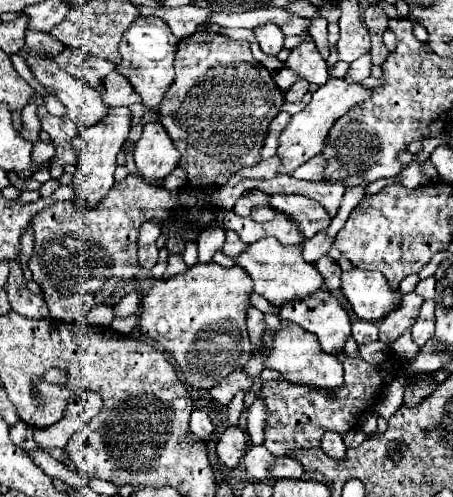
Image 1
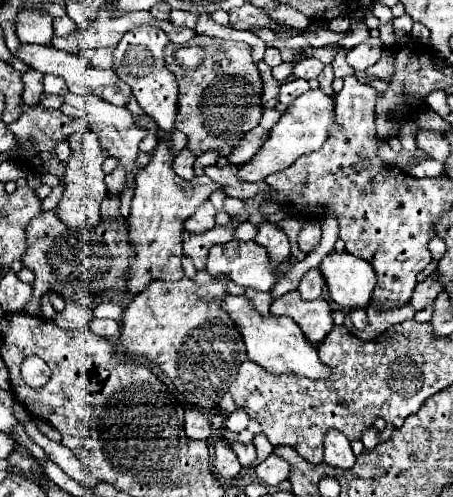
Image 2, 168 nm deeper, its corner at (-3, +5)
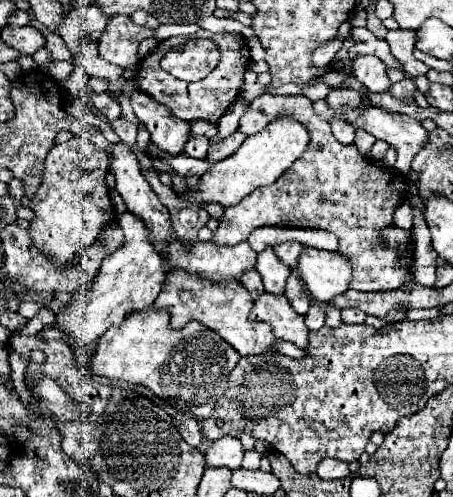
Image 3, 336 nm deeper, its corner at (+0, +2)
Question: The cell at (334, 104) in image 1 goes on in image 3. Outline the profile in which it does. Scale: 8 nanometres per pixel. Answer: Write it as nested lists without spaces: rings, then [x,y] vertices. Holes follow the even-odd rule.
[[[289,116],[269,122],[259,134],[249,136],[229,158],[209,164],[207,172],[199,178],[197,188],[187,188],[181,196],[183,200],[191,204],[221,204],[221,206],[235,206],[245,196],[249,196],[253,190],[273,184],[287,168],[293,164],[299,154],[305,152],[305,146],[309,146],[309,132]]]

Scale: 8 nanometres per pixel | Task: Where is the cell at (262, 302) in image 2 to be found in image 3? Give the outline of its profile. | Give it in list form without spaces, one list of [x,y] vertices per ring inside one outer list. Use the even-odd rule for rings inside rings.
[[[249,268],[249,270],[241,276],[241,284],[249,290],[249,294],[251,294],[253,298],[261,296],[261,292],[263,292],[263,286],[261,286],[261,276],[259,276],[259,272],[257,272],[255,268]]]

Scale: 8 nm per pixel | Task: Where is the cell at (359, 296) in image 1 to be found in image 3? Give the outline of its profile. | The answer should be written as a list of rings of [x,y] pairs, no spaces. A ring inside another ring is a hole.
[[[305,246],[297,270],[309,294],[319,302],[329,304],[337,294],[343,294],[349,288],[349,262],[337,252]]]

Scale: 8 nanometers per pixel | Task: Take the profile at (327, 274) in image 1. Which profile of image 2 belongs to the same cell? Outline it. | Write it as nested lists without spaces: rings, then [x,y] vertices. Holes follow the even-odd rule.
[[[316,267],[316,269],[310,269],[310,271],[302,277],[300,287],[298,287],[302,299],[308,299],[308,301],[322,297],[324,289],[326,289],[326,279],[324,279],[324,275],[322,275],[322,271],[320,271],[318,267]]]

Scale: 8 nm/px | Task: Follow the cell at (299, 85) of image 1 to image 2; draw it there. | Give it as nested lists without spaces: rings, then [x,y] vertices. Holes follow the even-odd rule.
[[[308,57],[308,59],[300,61],[300,63],[294,67],[292,77],[310,81],[310,79],[316,79],[318,73],[322,73],[322,69],[324,69],[324,63],[322,63],[322,61],[318,61],[318,59],[314,59],[314,57]]]

